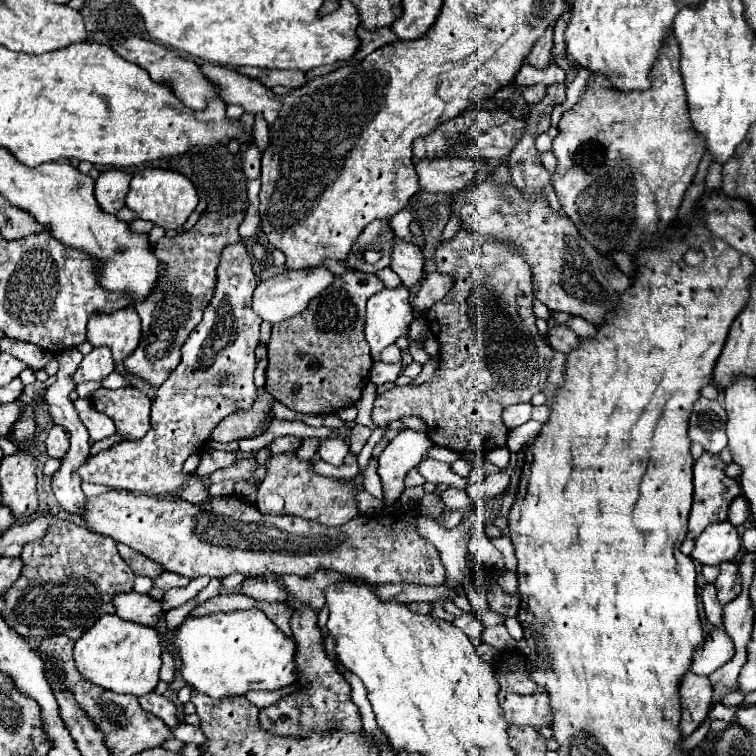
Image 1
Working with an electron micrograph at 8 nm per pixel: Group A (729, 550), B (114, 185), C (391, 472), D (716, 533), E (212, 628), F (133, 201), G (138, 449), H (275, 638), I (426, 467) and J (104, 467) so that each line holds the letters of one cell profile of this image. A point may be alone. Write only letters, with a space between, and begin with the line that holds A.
A D
B
C
E H
F
G J
I

